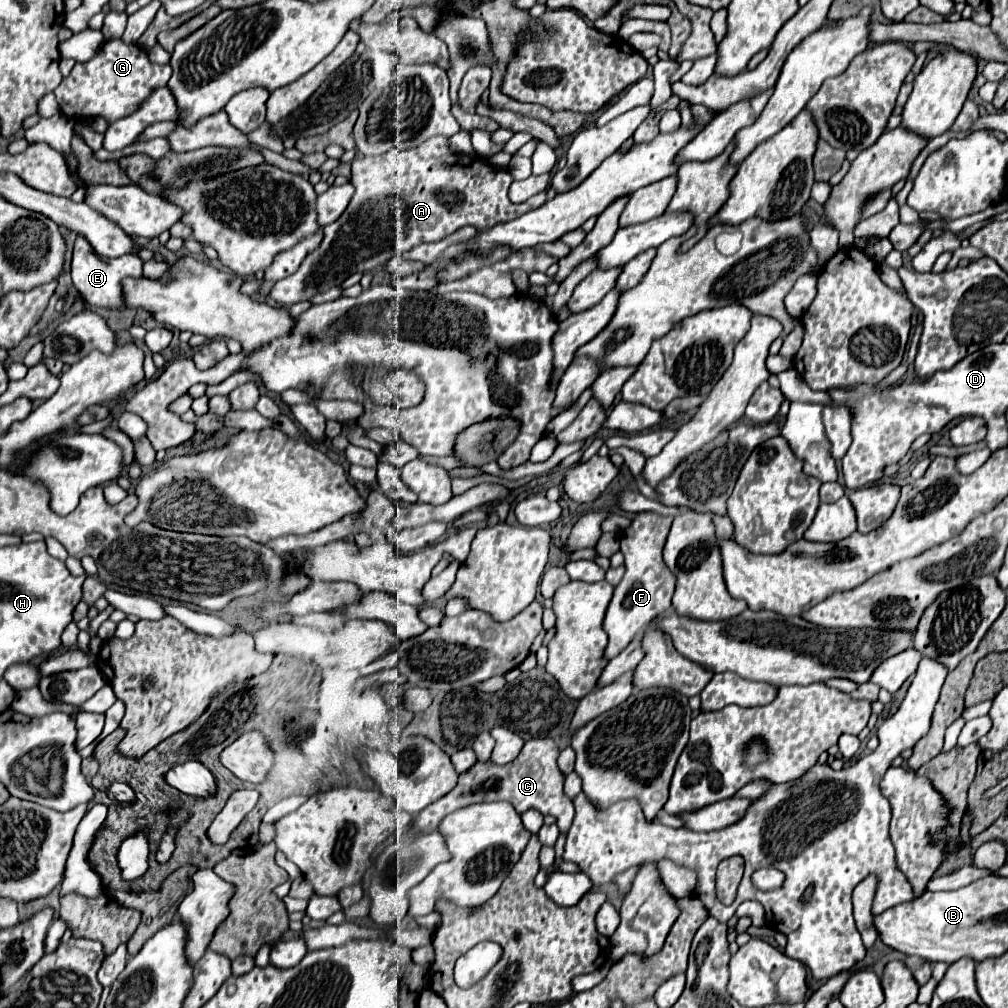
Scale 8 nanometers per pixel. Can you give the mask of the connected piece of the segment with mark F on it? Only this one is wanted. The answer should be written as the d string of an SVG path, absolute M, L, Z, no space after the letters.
M645 512L645 514L639 514L633 518L631 526L621 532L621 552L625 556L625 566L627 566L627 572L623 576L623 580L615 586L615 592L613 592L613 598L609 602L609 608L607 608L607 614L605 614L605 622L603 622L603 628L605 632L609 634L609 644L605 648L605 660L613 660L623 648L627 648L627 644L647 628L647 624L655 618L655 616L661 616L665 614L669 608L671 608L671 596L673 596L673 588L675 588L675 576L671 576L671 570L665 566L663 562L663 546L665 546L665 540L667 540L667 534L669 534L669 528L671 528L671 522L673 518L667 518L667 516L659 516L655 512Z

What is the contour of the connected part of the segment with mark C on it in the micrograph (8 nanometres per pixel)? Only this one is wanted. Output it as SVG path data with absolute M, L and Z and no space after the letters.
M531 738L525 742L521 754L511 764L491 764L487 762L475 762L467 772L459 774L457 786L441 796L437 802L429 804L425 810L421 810L409 824L409 828L403 832L405 840L415 840L415 836L423 836L423 832L431 832L431 828L437 828L437 824L451 812L475 804L475 802L495 802L495 800L507 800L513 804L513 808L521 814L525 810L539 810L541 814L551 814L557 818L557 826L562 833L567 834L571 828L571 820L575 818L573 802L563 792L563 772L557 766L559 748L551 738Z

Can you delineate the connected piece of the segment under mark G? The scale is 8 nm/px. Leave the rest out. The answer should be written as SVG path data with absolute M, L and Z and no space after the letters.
M109 40L101 52L89 62L77 62L67 78L55 88L55 98L61 112L69 118L103 116L107 122L115 122L129 116L143 104L143 100L155 90L163 88L171 78L171 66L151 64L147 52L137 44L125 44L123 40Z

